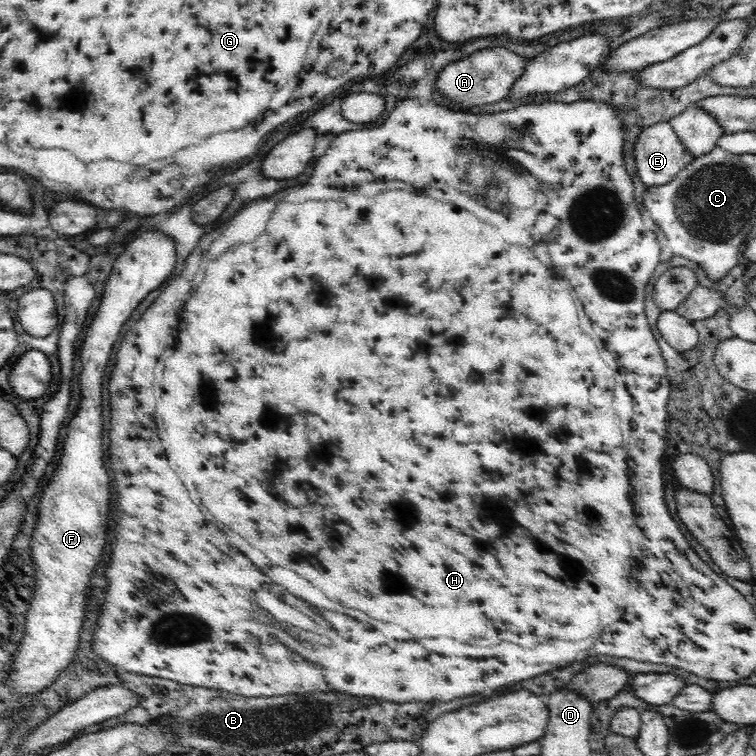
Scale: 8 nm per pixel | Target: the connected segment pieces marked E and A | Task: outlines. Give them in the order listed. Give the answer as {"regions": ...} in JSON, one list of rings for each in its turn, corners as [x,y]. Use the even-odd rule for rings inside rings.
{"regions":[[[[658,121],[656,124],[650,124],[642,130],[638,130],[631,156],[634,159],[634,169],[636,169],[638,179],[647,187],[660,186],[670,182],[678,170],[682,170],[684,166],[694,160],[694,157],[682,148],[680,139],[676,138],[674,129],[666,121]]],[[[504,48],[494,50],[480,50],[470,54],[464,60],[450,62],[444,70],[436,76],[436,91],[446,100],[454,102],[460,110],[467,110],[473,106],[500,102],[508,96],[512,82],[524,72],[526,59]]]]}

